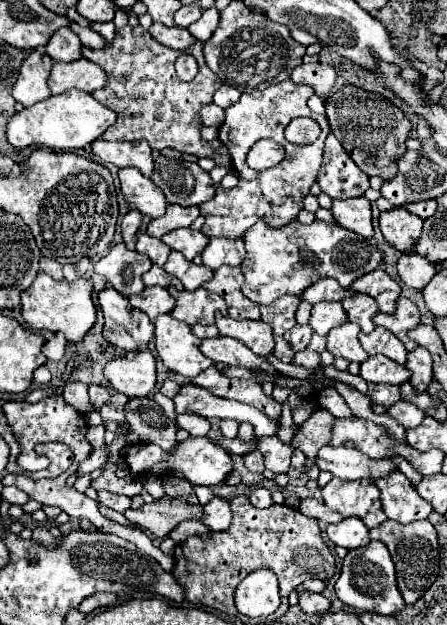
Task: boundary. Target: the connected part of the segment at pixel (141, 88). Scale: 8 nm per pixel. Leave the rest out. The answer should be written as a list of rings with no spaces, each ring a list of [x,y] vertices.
[[[127,25],[116,30],[116,38],[108,42],[102,50],[92,50],[84,46],[84,58],[98,64],[108,74],[106,86],[102,90],[96,90],[92,96],[118,114],[116,124],[108,128],[102,138],[130,142],[146,140],[152,150],[162,150],[170,146],[182,154],[212,158],[216,166],[232,166],[232,158],[222,142],[204,142],[198,134],[202,126],[198,110],[204,104],[212,102],[212,96],[220,88],[222,80],[206,66],[202,42],[196,42],[186,52],[190,52],[200,64],[200,72],[192,82],[182,82],[176,76],[174,62],[182,52],[166,48],[158,40],[152,40],[150,32],[146,32],[142,26]]]

